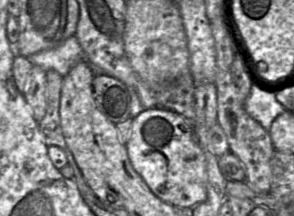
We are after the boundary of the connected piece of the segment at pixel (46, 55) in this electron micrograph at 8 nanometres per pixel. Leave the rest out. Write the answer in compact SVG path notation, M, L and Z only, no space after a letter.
M76 35L71 36L57 47L38 52L27 58L45 72L54 70L63 77L79 62L88 62Z

